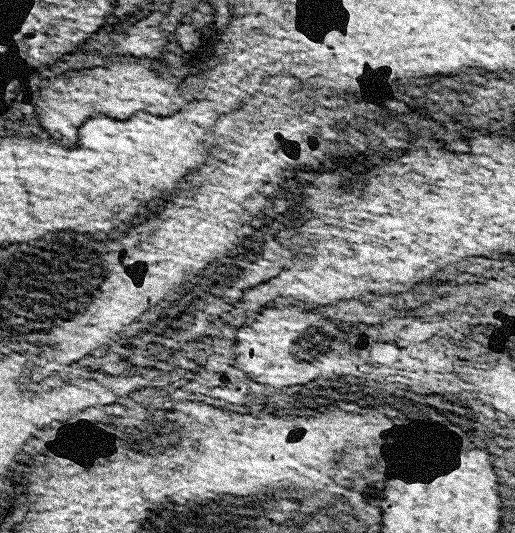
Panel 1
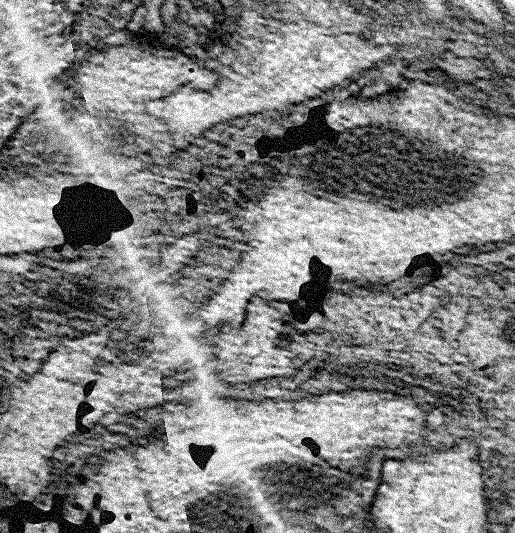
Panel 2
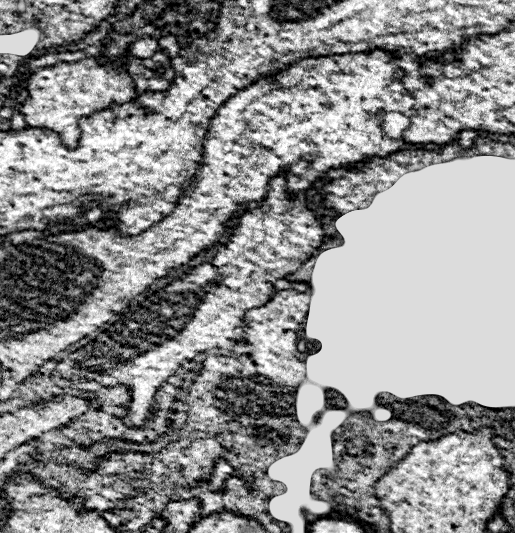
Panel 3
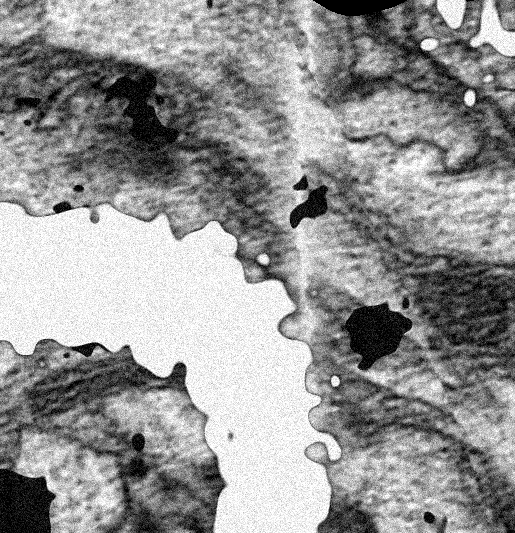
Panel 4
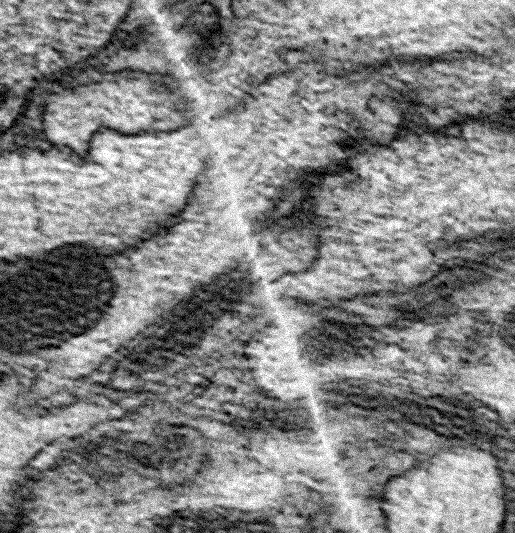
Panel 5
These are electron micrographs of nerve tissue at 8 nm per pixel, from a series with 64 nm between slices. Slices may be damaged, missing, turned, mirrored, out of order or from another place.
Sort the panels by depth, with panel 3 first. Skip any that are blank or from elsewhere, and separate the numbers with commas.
3, 5, 1, 4, 2

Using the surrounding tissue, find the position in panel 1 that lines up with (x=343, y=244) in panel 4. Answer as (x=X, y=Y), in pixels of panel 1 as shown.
(x=164, y=251)

